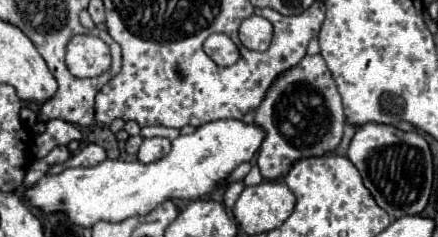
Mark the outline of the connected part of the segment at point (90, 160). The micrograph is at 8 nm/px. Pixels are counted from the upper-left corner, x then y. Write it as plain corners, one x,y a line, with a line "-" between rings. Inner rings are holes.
87,145
79,150
73,157
69,157
69,161
65,161
65,163
61,163
61,165
51,165
51,169
49,169
49,173
51,175
57,175
57,173
61,173
63,169
71,169
71,167
95,167
95,165
99,165
103,159
107,159
107,155
105,149
103,147
99,147
99,145

